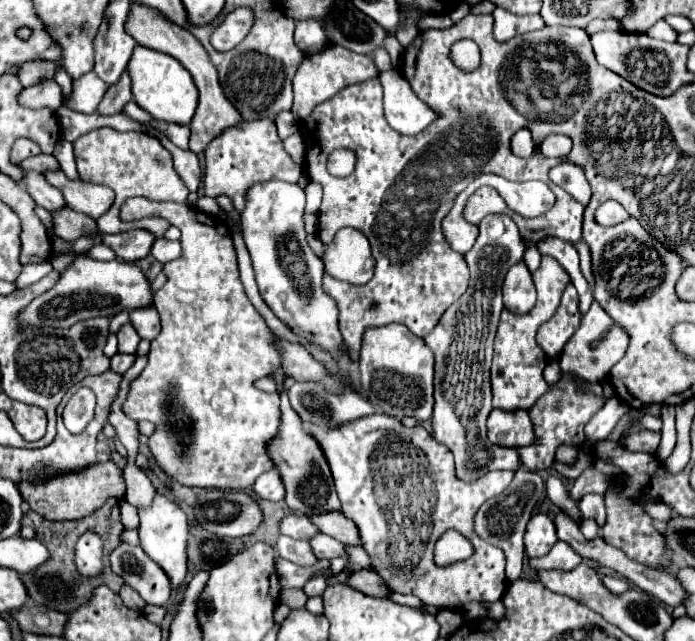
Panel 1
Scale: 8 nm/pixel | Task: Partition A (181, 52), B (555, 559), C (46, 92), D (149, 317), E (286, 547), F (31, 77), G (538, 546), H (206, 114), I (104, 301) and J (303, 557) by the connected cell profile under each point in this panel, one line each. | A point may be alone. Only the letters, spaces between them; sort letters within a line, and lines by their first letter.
A H
B
C
D
E J
F
G
I

